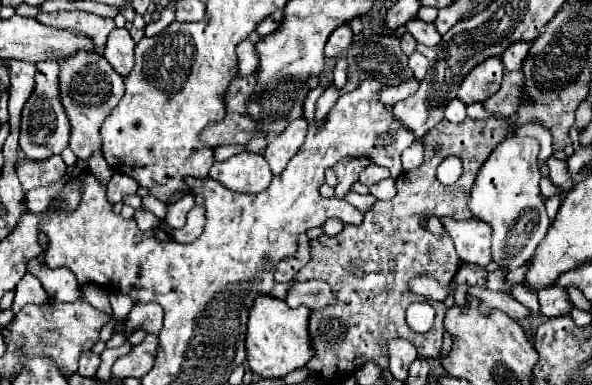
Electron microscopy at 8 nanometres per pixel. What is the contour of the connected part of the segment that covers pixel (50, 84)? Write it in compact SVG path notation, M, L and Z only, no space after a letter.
M40 61L36 65L36 87L32 97L22 109L22 127L20 127L20 149L30 159L46 159L50 155L62 153L68 147L70 123L60 101L60 83L58 83L60 65L54 61Z

